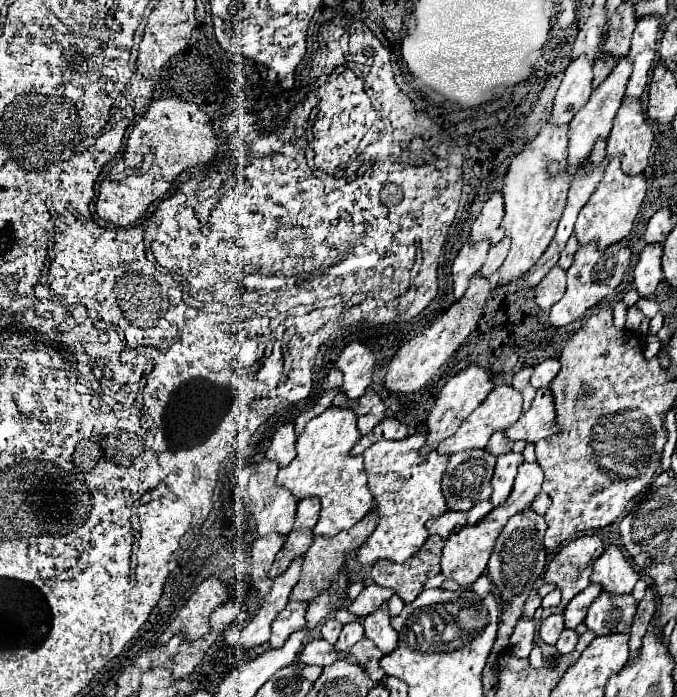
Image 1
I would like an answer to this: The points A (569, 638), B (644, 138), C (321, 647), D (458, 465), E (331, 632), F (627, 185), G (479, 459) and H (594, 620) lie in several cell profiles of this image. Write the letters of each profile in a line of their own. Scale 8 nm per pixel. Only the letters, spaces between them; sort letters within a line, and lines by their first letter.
A
B
C
D G
E
F
H

